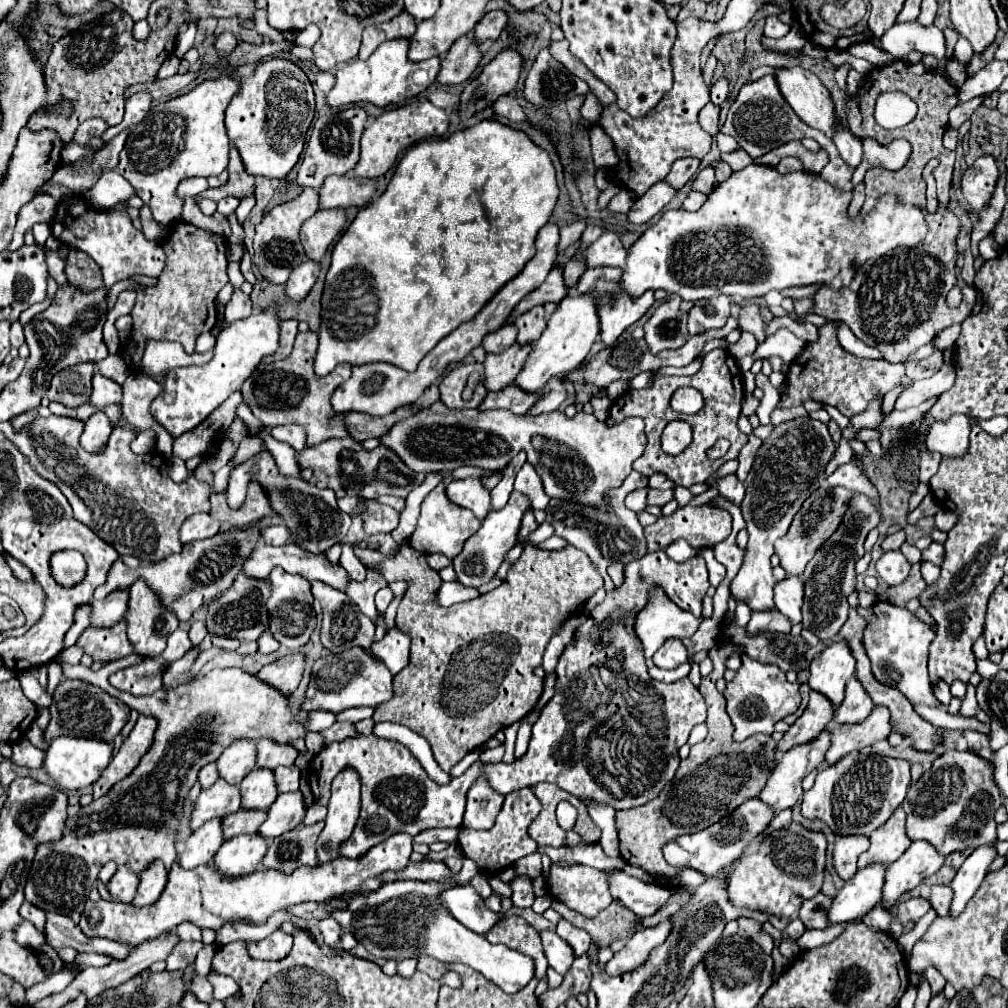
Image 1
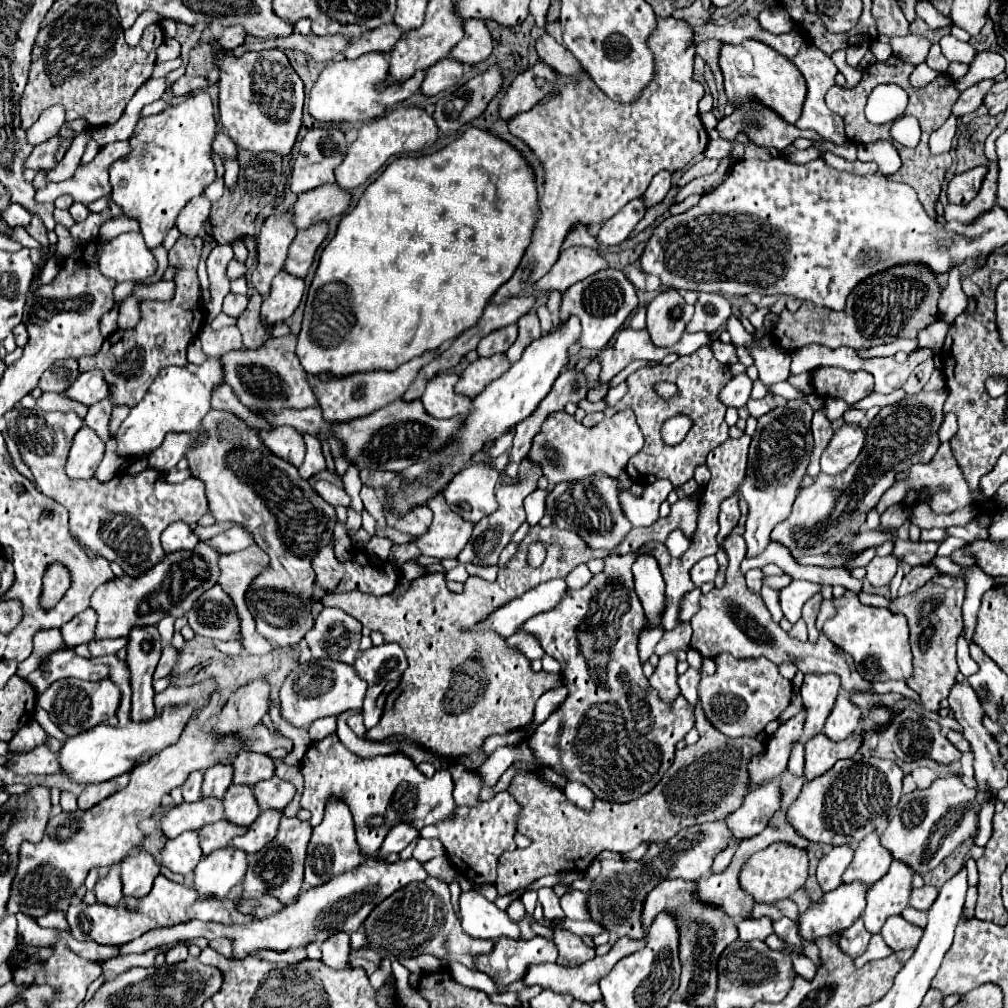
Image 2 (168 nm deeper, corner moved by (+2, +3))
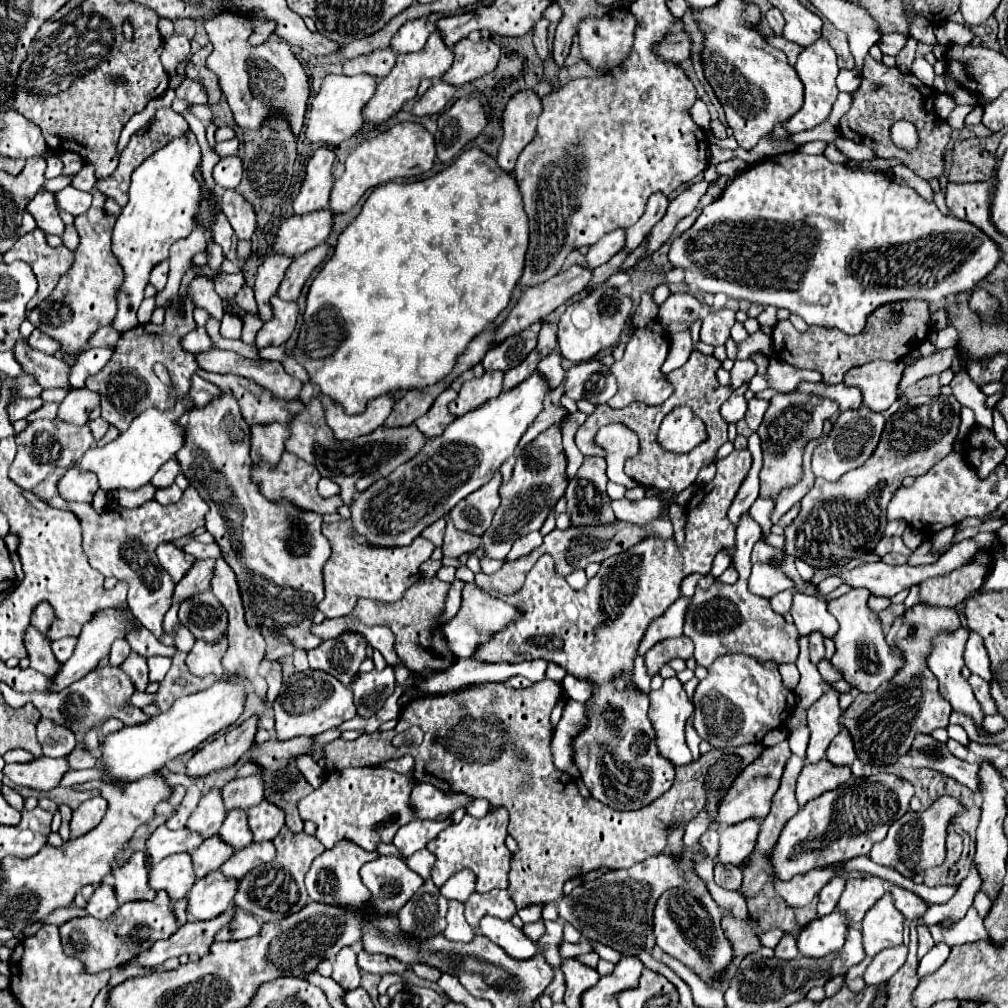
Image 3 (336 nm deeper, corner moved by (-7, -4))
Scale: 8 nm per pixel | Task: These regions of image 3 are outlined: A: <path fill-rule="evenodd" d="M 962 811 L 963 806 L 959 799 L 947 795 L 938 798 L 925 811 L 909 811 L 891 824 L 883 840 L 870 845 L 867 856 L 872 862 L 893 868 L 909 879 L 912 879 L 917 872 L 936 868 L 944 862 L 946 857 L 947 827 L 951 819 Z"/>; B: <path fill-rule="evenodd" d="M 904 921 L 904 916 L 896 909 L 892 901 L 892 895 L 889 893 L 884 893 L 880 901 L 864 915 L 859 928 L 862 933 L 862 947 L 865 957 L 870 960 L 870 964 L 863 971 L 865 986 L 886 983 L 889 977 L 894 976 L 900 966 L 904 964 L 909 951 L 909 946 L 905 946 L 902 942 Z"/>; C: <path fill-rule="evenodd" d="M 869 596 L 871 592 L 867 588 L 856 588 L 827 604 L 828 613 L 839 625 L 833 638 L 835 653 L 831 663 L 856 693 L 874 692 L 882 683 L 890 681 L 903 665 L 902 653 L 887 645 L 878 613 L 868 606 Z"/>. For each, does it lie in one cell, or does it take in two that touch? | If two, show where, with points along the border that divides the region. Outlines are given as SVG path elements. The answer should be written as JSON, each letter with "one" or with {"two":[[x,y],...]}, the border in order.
{"A":"one","B":{"two":[[902,943],[891,948],[882,949],[870,960]]},"C":"one"}

